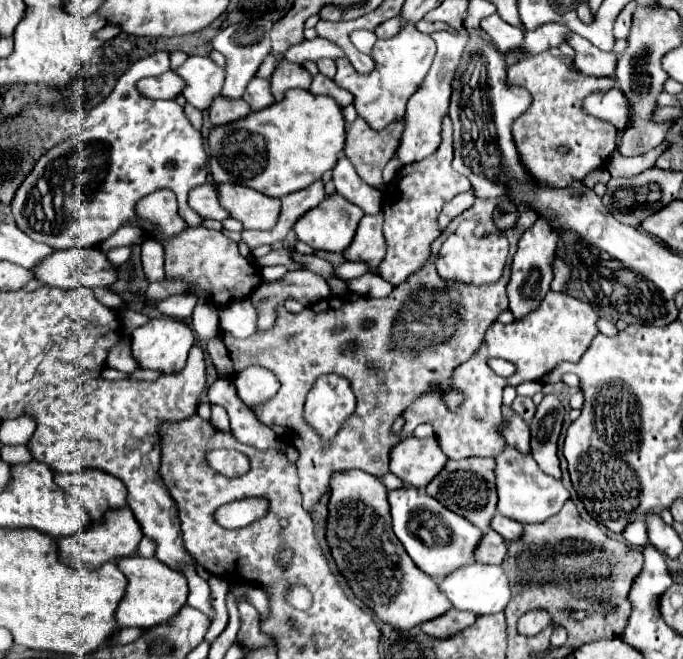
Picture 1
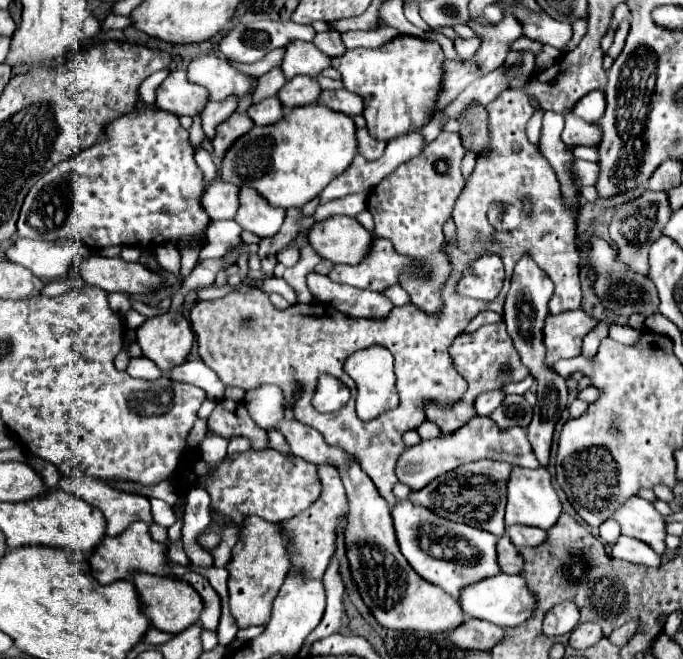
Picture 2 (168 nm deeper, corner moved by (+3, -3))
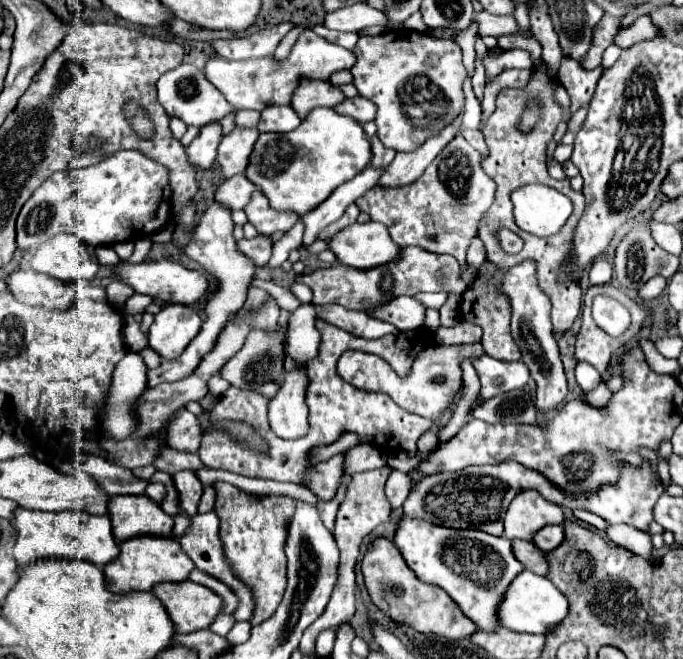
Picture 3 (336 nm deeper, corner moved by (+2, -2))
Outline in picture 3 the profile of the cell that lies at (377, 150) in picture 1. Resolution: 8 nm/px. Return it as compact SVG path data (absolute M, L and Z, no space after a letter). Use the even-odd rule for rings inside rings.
M377 136L371 138L371 152L373 152L371 166L383 166L383 168L387 168L389 162L393 160L393 156L395 156L395 152L389 150L389 148L385 148Z

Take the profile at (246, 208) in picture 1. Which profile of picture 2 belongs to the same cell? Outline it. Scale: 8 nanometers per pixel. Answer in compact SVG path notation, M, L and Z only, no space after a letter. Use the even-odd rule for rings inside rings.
M242 187L240 189L240 209L236 213L236 221L258 237L272 237L284 223L284 209L272 207L256 189Z

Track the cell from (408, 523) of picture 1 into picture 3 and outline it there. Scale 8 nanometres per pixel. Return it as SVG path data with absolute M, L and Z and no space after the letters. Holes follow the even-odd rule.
M403 514L395 532L395 546L419 580L443 588L457 602L461 612L479 628L495 630L499 626L495 616L497 602L501 602L501 594L505 592L505 586L509 586L509 580L523 570L513 558L511 542L507 538L497 538L481 530L445 528ZM487 606L491 606L491 618L487 618Z

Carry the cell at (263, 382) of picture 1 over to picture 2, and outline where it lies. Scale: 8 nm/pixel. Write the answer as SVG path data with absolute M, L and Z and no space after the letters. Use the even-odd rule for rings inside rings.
M262 385L258 389L252 389L246 393L244 403L254 423L262 429L280 431L288 441L288 445L292 447L294 455L315 465L330 463L340 471L340 479L346 487L350 501L348 527L346 527L346 547L348 547L346 553L360 595L368 605L368 609L372 611L372 615L376 617L376 621L388 629L412 629L412 631L428 631L428 633L446 633L456 629L458 623L464 623L466 615L462 607L456 603L456 599L440 591L440 587L420 579L420 575L416 575L416 571L408 567L404 555L400 555L390 519L390 507L380 497L368 475L360 469L360 463L352 455L344 455L344 451L326 445L324 437L316 429L286 419L284 393L280 391L280 387Z

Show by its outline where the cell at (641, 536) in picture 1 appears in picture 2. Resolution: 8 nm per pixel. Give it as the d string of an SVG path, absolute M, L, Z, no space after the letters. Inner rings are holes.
M612 519L602 523L598 529L600 529L600 537L604 541L608 541L608 543L614 543L618 539L618 535L620 535L620 525L616 521L612 521Z

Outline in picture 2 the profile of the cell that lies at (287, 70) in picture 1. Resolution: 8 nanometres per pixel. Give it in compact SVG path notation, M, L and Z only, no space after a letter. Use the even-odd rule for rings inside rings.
M300 75L300 77L294 77L292 81L288 81L280 89L278 99L282 101L284 109L290 111L290 109L300 107L300 105L312 105L312 103L316 103L318 97L320 97L320 91L322 91L322 87L318 85L316 79Z

